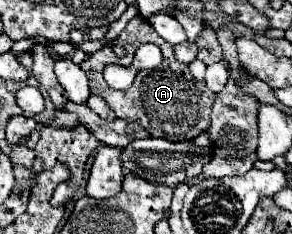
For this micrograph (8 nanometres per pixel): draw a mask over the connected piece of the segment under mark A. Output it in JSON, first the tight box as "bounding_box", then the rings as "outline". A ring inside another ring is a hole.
{"bounding_box":[80,16,216,142],"outline":[[[136,16],[128,22],[128,26],[120,32],[120,36],[106,44],[100,52],[94,52],[90,58],[86,58],[80,68],[88,74],[90,78],[90,90],[92,94],[104,98],[108,102],[108,106],[114,110],[114,114],[118,118],[122,118],[124,122],[138,122],[140,126],[144,126],[150,136],[154,138],[166,138],[166,140],[172,140],[172,142],[180,142],[180,140],[192,140],[196,138],[198,134],[202,134],[206,130],[206,126],[210,126],[210,110],[212,110],[212,104],[214,104],[214,98],[216,94],[206,86],[206,82],[200,82],[196,80],[188,66],[178,62],[174,58],[174,52],[172,52],[172,46],[162,40],[154,30],[152,26]],[[146,42],[152,42],[156,46],[160,46],[162,50],[162,64],[154,70],[138,70],[132,86],[128,90],[114,90],[106,84],[102,72],[106,68],[106,64],[114,62],[114,64],[124,64],[124,66],[130,66],[132,60],[134,60],[134,52],[138,46],[146,44]],[[112,44],[120,44],[124,50],[126,50],[126,56],[118,58],[112,50]]]}

